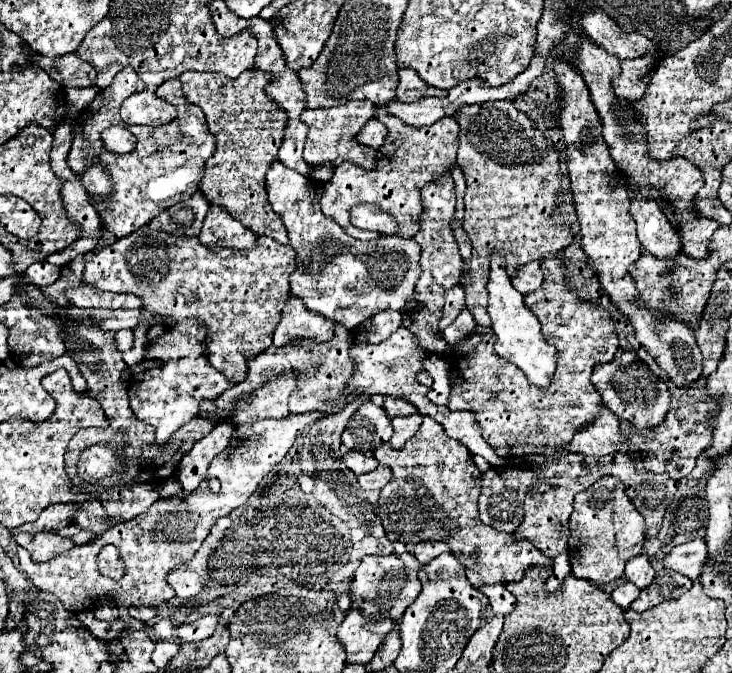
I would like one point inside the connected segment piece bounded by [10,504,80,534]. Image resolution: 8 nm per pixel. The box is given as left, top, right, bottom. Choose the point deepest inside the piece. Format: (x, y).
(57, 516)

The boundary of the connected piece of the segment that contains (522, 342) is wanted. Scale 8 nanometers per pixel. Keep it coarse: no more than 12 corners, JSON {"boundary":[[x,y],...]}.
{"boundary":[[490,256],[488,314],[494,352],[548,386],[550,346],[506,262]]}

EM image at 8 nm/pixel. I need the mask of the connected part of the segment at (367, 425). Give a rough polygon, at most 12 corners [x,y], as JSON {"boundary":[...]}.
{"boundary":[[372,400],[348,420],[342,444],[376,450],[392,438],[386,412]]}

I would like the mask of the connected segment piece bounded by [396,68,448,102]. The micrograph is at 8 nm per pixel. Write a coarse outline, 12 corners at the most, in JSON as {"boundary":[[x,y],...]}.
{"boundary":[[402,68],[396,86],[400,102],[428,96],[444,98],[446,90],[428,86],[416,70]]}

